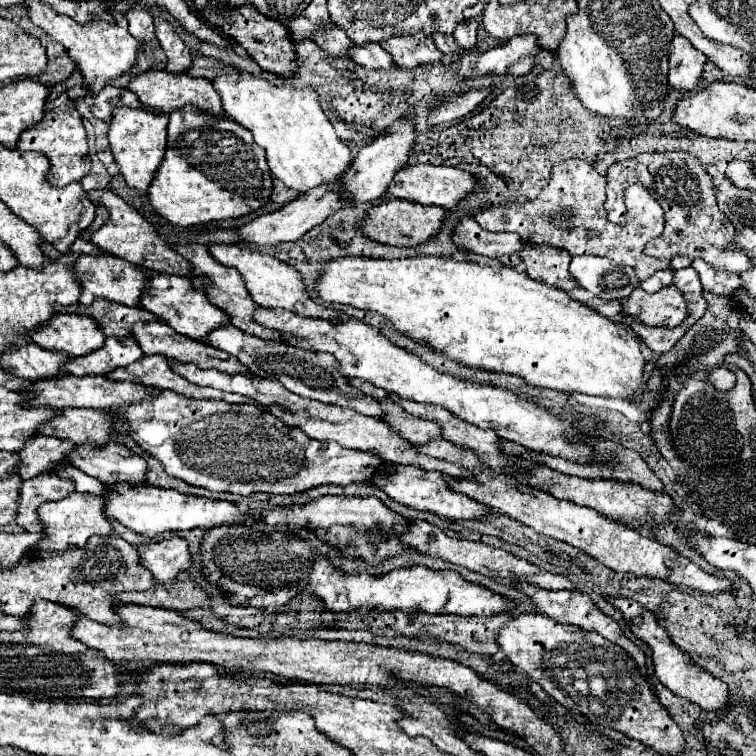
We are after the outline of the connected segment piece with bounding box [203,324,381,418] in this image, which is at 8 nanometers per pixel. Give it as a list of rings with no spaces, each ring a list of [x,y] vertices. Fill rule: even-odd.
[[[225,324],[225,326],[219,326],[217,330],[213,330],[213,334],[209,334],[209,338],[203,344],[209,344],[217,350],[223,350],[223,352],[235,356],[243,366],[247,366],[247,370],[251,370],[251,374],[261,376],[261,378],[273,378],[273,380],[281,382],[287,390],[291,390],[303,398],[311,398],[311,400],[317,400],[323,404],[351,408],[365,416],[381,418],[381,404],[375,398],[369,398],[369,396],[361,394],[359,390],[355,390],[353,386],[349,386],[331,354],[305,352],[301,348],[281,344],[275,340],[261,340],[257,336],[237,330],[231,324]]]

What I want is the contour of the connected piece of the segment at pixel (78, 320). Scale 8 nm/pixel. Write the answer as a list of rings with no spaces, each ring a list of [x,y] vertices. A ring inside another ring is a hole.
[[[53,314],[53,320],[33,330],[33,342],[51,352],[83,356],[103,346],[105,334],[99,324],[83,314]]]

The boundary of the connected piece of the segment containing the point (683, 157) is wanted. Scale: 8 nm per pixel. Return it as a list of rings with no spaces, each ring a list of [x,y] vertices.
[[[661,152],[661,154],[639,154],[637,158],[629,158],[623,162],[615,162],[607,172],[607,218],[615,224],[625,222],[625,190],[631,184],[641,182],[653,198],[661,204],[665,212],[665,230],[661,236],[653,238],[645,246],[645,254],[653,258],[671,260],[677,254],[689,258],[703,258],[717,270],[727,272],[745,272],[751,266],[751,260],[739,250],[729,252],[727,246],[735,236],[733,224],[727,216],[717,208],[715,186],[707,170],[701,166],[697,156],[687,152]]]

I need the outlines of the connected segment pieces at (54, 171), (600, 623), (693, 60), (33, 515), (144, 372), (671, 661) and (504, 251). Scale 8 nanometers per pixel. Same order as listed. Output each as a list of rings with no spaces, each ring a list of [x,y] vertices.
[[[67,108],[67,110],[47,110],[45,118],[25,130],[17,142],[19,150],[37,150],[41,154],[45,154],[49,158],[49,184],[63,188],[71,182],[79,182],[91,168],[91,156],[89,156],[89,148],[87,148],[87,134],[85,128],[81,124],[81,116],[75,108]]]
[[[511,580],[509,582],[511,586],[515,586],[519,592],[523,592],[525,596],[529,596],[531,598],[531,602],[533,602],[533,606],[537,608],[537,612],[541,612],[541,614],[545,614],[547,618],[553,618],[555,622],[559,622],[559,624],[573,624],[573,626],[579,626],[581,630],[591,630],[591,632],[597,632],[597,634],[601,634],[603,638],[607,638],[609,642],[615,642],[617,646],[621,646],[621,648],[625,648],[633,658],[635,658],[635,662],[637,662],[637,666],[641,668],[641,674],[651,682],[651,678],[647,676],[647,668],[645,668],[645,654],[631,642],[631,640],[627,640],[625,636],[623,636],[623,632],[621,632],[621,628],[619,628],[619,624],[613,620],[613,618],[609,618],[609,616],[605,616],[603,612],[599,612],[597,608],[595,608],[595,604],[589,600],[589,596],[587,594],[583,594],[583,592],[577,592],[577,590],[545,590],[545,588],[537,588],[537,586],[533,586],[533,584],[527,584],[527,582],[517,582],[517,580]]]
[[[673,36],[669,44],[669,84],[677,90],[693,90],[701,80],[707,58],[687,38]]]
[[[43,474],[41,478],[25,480],[21,486],[19,510],[15,518],[17,526],[21,526],[27,532],[43,532],[43,524],[39,522],[37,508],[43,502],[67,498],[73,490],[75,490],[75,484],[71,480],[63,480],[55,474]]]
[[[157,354],[157,356],[143,356],[141,360],[133,362],[131,366],[125,368],[117,368],[111,370],[107,374],[111,380],[131,380],[137,382],[145,388],[153,388],[153,390],[175,390],[187,398],[207,398],[207,400],[227,400],[227,402],[247,402],[247,398],[239,396],[239,394],[229,394],[229,392],[221,392],[215,388],[203,388],[197,384],[191,384],[189,380],[185,380],[183,376],[175,374],[169,364],[167,358]]]
[[[605,598],[607,602],[611,602],[621,614],[623,620],[627,622],[627,626],[631,628],[631,632],[635,634],[635,638],[643,640],[653,654],[653,666],[655,666],[655,676],[659,678],[659,682],[669,688],[673,694],[699,704],[703,710],[721,710],[729,704],[729,688],[723,686],[723,682],[719,682],[713,674],[709,674],[707,670],[703,670],[701,666],[689,662],[689,656],[673,644],[673,640],[669,638],[667,630],[661,628],[657,624],[657,618],[653,612],[645,610],[641,604],[637,604],[635,600],[627,600],[627,598]]]
[[[461,214],[461,220],[455,226],[453,242],[467,252],[489,256],[489,258],[511,256],[523,248],[523,242],[517,234],[487,232],[471,216],[465,214]]]

